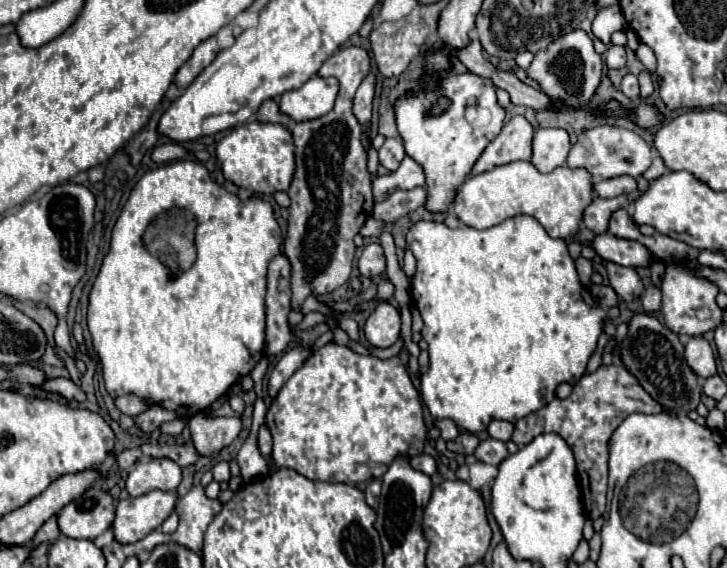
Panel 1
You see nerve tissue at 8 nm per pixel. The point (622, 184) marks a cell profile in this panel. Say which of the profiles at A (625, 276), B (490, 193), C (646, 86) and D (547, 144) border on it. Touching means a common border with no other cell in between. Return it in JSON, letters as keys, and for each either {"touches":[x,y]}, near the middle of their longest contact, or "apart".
{"A":"apart","B":{"touches":[592,187]},"C":"apart","D":"apart"}

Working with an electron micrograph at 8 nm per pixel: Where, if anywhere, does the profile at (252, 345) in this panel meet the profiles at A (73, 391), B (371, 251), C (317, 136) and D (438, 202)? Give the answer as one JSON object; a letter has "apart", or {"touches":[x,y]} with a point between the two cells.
{"A":"apart","B":"apart","C":{"touches":[282,242]},"D":"apart"}

